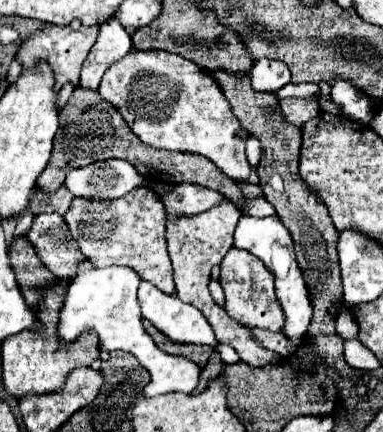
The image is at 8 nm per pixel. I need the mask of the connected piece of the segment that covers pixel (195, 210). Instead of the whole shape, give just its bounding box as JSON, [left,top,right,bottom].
[161,184,227,220]

